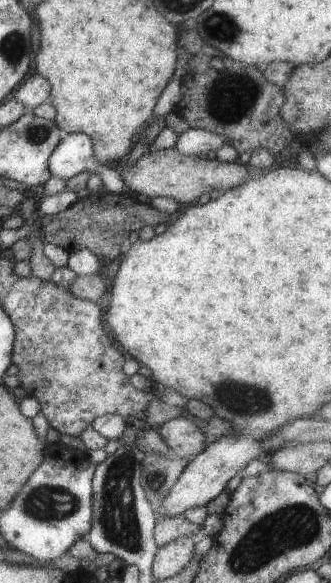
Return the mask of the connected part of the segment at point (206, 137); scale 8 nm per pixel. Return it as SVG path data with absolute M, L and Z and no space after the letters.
M189 128L178 135L174 148L185 155L201 155L207 153L214 156L216 151L225 144L231 144L224 136L207 131L203 128Z

